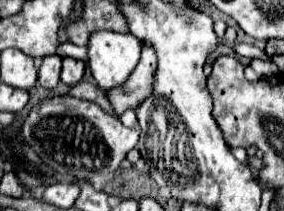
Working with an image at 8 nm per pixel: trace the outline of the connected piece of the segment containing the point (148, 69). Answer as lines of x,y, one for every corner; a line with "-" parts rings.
146,43
142,47
144,47
142,59
140,59
138,67
134,69
134,73
130,75
130,79
122,87
108,91
112,107
120,115
126,109
138,109
138,103
142,103
142,99
146,99
146,95
150,95
150,91
154,91
154,67
158,67
158,61
156,61
154,51
150,51
150,47
146,47

